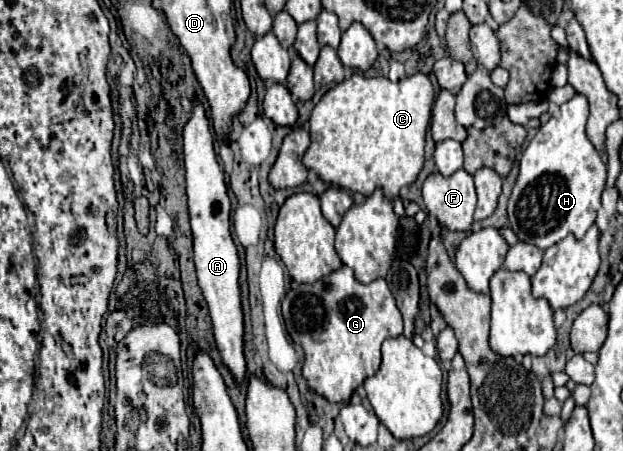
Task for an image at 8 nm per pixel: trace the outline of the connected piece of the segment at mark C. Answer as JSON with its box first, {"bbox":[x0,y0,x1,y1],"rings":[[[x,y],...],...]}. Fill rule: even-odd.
{"bbox":[303,72,435,198],"rings":[[[355,72],[349,80],[343,80],[329,88],[313,108],[309,120],[311,144],[303,156],[303,164],[315,170],[319,178],[329,186],[359,192],[363,196],[373,194],[375,188],[381,188],[387,198],[395,198],[403,186],[409,186],[417,180],[417,174],[423,168],[425,134],[431,118],[433,100],[435,92],[431,80],[421,72],[399,82],[391,82],[385,76],[363,78]]]}

